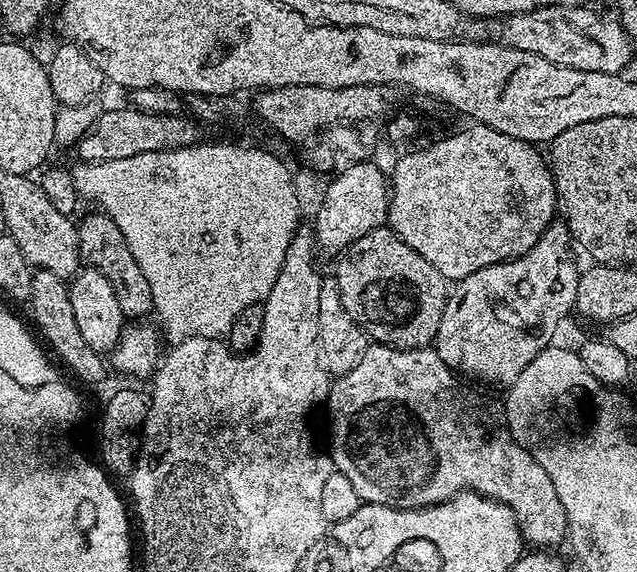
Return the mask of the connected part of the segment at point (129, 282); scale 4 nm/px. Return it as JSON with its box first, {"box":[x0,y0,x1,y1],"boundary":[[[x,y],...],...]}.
{"box":[77,212,153,320],"boundary":[[[93,212],[86,214],[77,223],[78,247],[82,253],[81,261],[86,266],[96,268],[96,272],[101,272],[108,279],[108,284],[116,291],[116,300],[120,300],[122,313],[130,320],[142,320],[147,313],[153,311],[152,288],[148,284],[148,276],[144,276],[144,271],[140,269],[140,264],[136,264],[136,259],[132,256],[128,248],[128,240],[124,240],[124,232],[116,228],[116,220],[109,218],[107,214]]]}

